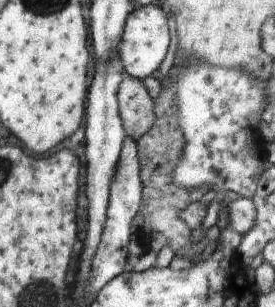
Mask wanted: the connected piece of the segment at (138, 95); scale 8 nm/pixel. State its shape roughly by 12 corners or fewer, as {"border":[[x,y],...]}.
{"border":[[124,75],[118,107],[126,137],[154,127],[154,100],[141,79]]}

